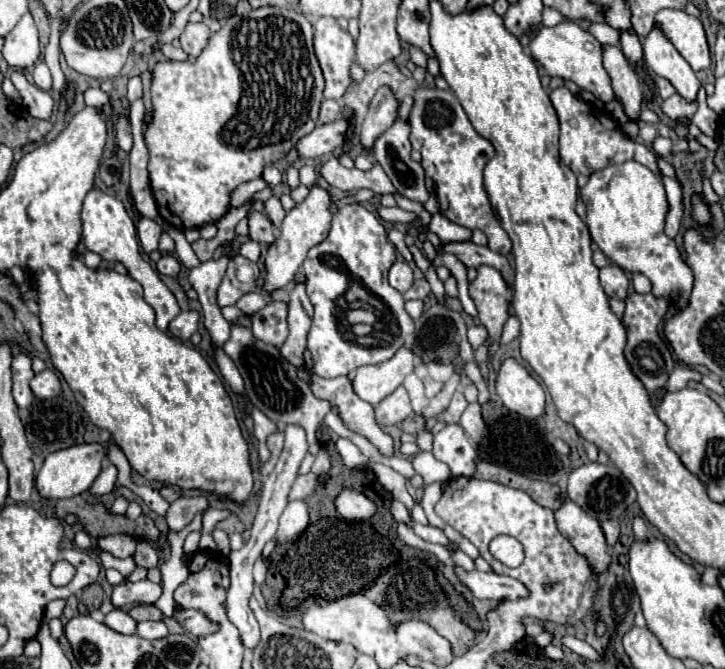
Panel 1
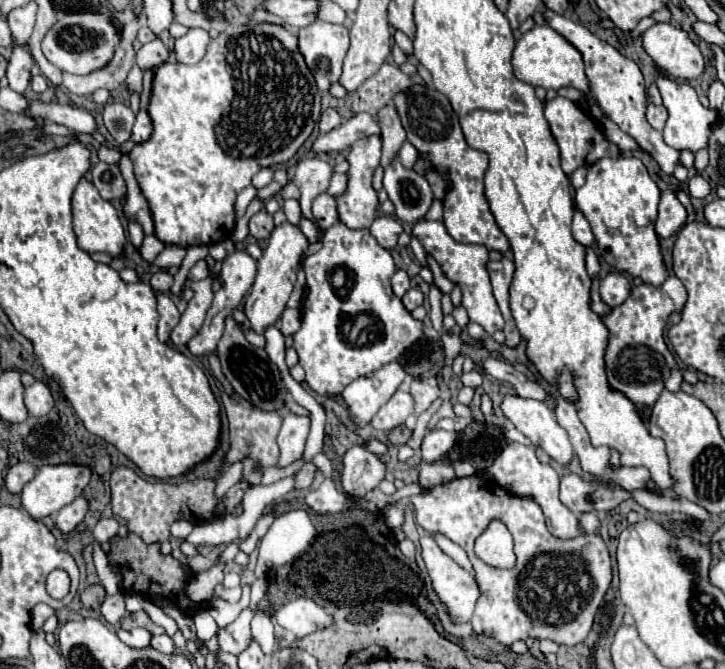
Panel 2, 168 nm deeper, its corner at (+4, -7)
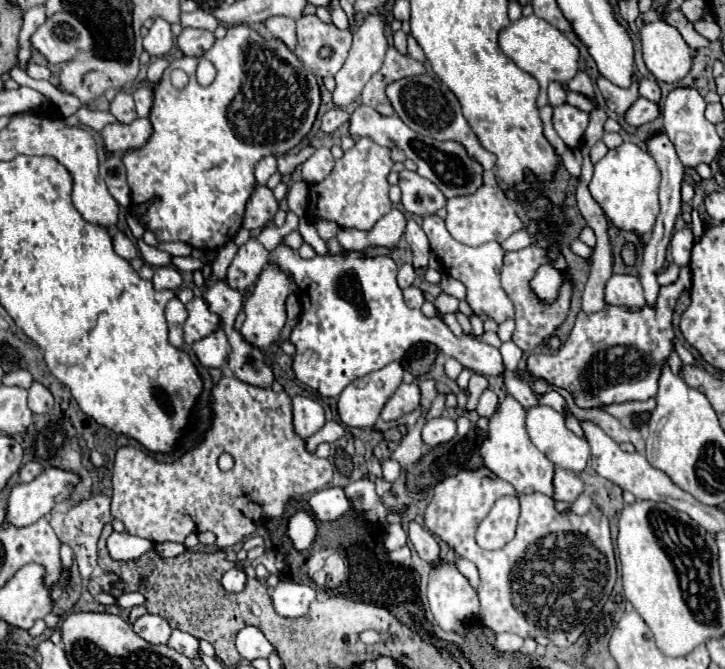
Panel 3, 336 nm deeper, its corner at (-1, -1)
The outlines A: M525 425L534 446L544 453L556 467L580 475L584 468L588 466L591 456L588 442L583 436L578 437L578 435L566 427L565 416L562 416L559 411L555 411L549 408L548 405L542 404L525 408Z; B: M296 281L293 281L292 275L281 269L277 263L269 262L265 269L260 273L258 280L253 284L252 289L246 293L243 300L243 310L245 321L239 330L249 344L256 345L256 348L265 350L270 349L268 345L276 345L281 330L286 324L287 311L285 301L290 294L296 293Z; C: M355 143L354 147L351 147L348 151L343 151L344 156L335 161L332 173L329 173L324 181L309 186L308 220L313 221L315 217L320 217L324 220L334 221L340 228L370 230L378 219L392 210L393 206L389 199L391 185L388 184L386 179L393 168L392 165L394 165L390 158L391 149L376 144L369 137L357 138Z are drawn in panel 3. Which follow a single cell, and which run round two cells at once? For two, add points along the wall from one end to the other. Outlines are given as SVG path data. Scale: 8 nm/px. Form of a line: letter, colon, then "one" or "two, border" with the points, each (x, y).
A: one
B: one
C: one

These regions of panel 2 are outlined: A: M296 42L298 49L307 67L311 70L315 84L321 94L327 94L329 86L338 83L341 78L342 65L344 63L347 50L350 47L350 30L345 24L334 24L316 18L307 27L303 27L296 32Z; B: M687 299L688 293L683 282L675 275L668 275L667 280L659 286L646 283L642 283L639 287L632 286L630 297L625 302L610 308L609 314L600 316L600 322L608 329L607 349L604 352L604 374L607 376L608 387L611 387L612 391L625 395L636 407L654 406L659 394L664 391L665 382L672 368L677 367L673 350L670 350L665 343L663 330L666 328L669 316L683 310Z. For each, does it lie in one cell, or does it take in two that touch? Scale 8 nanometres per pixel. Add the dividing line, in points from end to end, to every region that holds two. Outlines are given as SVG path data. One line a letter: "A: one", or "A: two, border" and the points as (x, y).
A: one
B: one

